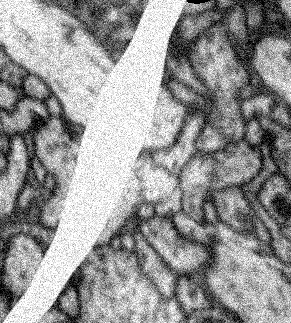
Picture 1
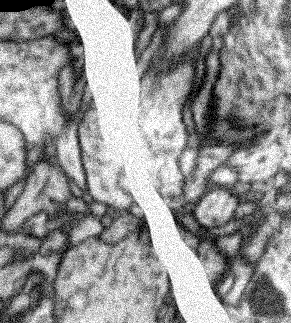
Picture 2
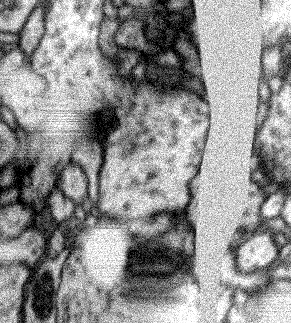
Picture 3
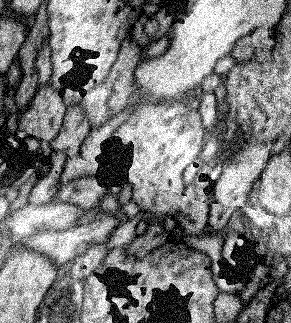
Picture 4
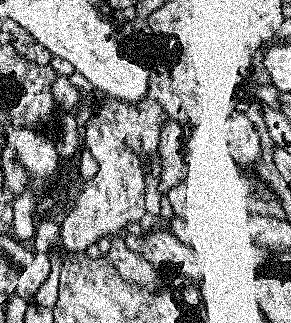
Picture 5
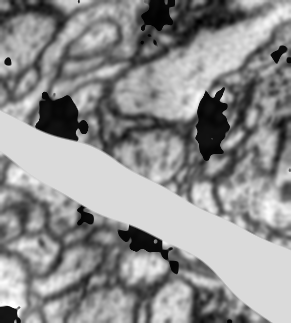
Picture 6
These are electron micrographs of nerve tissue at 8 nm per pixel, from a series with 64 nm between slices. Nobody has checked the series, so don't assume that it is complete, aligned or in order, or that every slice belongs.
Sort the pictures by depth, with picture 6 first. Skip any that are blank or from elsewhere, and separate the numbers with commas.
6, 1, 5, 4, 2, 3

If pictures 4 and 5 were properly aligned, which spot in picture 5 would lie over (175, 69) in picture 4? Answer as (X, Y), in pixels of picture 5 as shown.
(110, 66)

